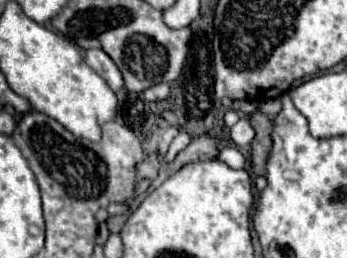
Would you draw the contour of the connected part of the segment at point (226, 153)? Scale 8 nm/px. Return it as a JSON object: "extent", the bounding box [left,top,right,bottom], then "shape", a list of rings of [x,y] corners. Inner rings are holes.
{"extent":[218,148,246,170],"shape":[[[222,148],[220,154],[218,154],[218,158],[222,162],[226,162],[230,168],[236,168],[236,170],[240,170],[240,168],[246,166],[246,156],[238,148]]]}

